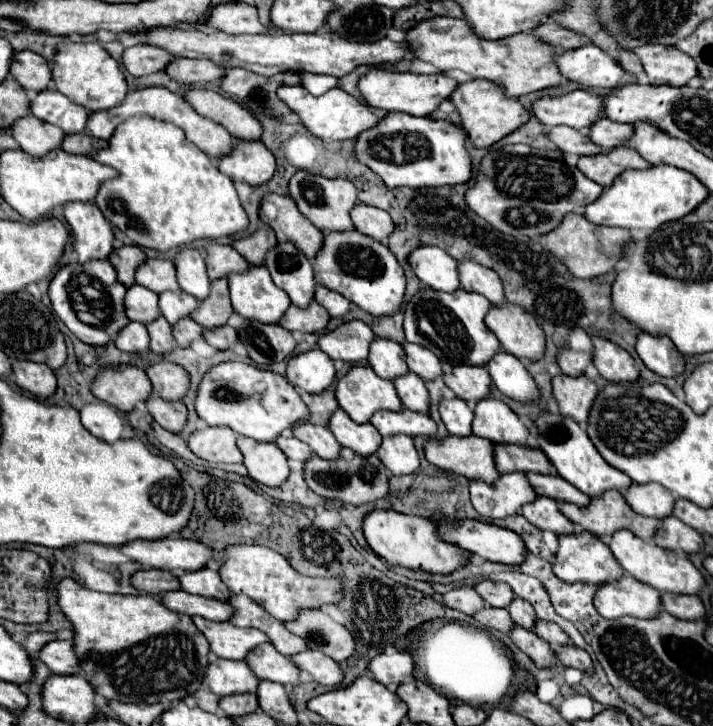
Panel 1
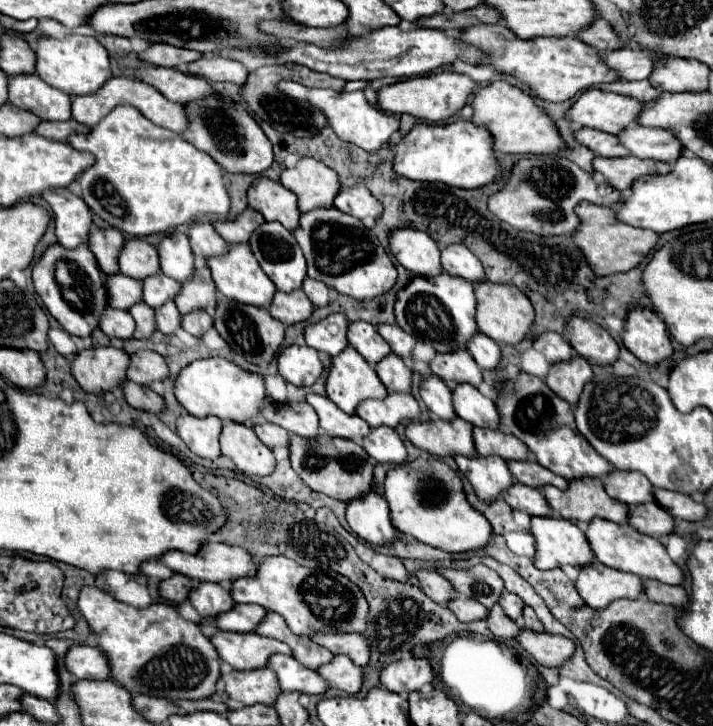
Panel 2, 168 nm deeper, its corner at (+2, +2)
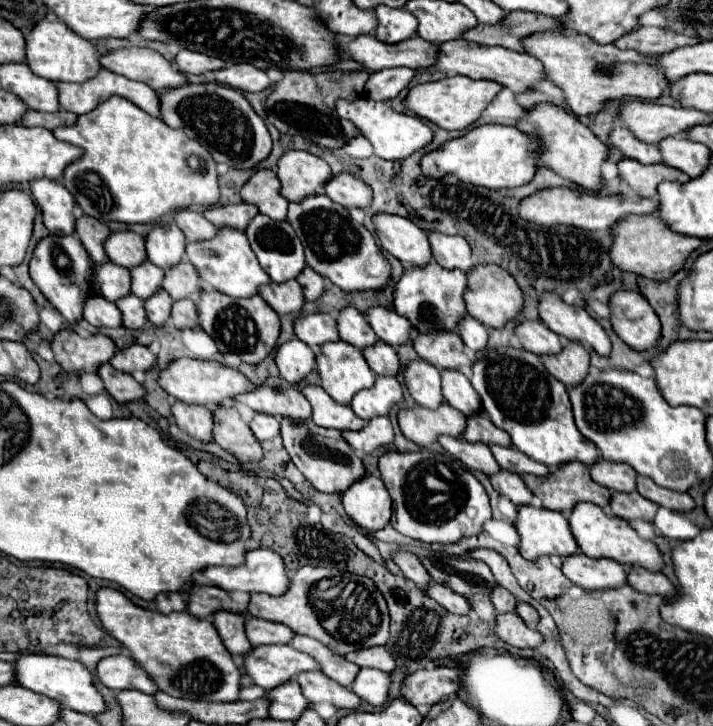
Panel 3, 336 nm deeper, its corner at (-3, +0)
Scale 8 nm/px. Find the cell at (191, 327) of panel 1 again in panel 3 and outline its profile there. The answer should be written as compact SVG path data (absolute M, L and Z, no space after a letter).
M158 290L156 296L152 296L152 298L148 298L148 300L144 302L148 320L150 320L154 326L164 326L164 324L168 324L168 322L170 322L170 316L172 316L172 304L174 304L174 300L168 296L168 292Z

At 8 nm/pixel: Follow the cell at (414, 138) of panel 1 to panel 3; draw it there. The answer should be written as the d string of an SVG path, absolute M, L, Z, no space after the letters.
M482 124L472 128L464 136L452 138L444 142L440 148L424 154L420 168L424 176L432 176L432 178L456 176L466 184L480 184L484 188L514 188L532 180L534 166L538 164L534 150L536 150L536 140L516 130L514 126Z

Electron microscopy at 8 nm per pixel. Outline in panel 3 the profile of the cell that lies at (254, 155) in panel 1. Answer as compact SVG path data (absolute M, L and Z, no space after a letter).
M210 82L188 84L184 88L160 92L158 96L162 102L162 122L170 128L182 130L188 138L204 144L204 148L216 162L224 162L230 168L238 170L250 170L270 156L270 132L240 90Z

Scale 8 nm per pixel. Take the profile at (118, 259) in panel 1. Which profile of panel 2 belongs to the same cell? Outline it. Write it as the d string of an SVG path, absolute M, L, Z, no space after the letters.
M107 226L107 230L105 228L93 228L89 232L87 246L95 254L97 264L105 274L117 274L119 272L117 254L123 248L123 242L125 242L125 236L111 226Z

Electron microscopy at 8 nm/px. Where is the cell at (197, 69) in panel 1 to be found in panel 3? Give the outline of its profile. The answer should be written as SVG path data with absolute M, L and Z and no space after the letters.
M232 64L228 68L220 68L212 74L214 74L216 82L232 86L242 92L260 92L270 86L266 72L254 68L252 64Z

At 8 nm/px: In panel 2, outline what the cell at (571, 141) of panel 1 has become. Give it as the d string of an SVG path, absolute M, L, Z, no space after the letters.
M581 128L575 132L575 138L579 142L583 142L585 146L589 146L597 156L629 156L631 152L611 134L601 132L601 130L593 130L593 128Z

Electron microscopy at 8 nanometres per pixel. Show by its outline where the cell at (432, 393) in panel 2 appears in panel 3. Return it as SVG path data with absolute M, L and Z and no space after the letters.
M414 360L404 368L406 376L406 386L412 394L412 398L430 410L436 410L442 406L444 396L442 396L442 374L438 368L424 360Z

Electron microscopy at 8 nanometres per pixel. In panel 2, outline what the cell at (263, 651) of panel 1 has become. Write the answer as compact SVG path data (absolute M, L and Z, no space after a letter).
M275 654L275 658L271 658L269 662L269 668L275 670L275 674L279 674L283 692L301 692L301 694L321 696L329 690L327 680L319 678L315 670L307 670L303 664L299 664L291 656Z

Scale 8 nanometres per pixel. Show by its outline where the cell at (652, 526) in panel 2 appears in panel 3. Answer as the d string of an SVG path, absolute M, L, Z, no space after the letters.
M612 492L612 500L610 500L610 508L616 516L624 518L624 520L644 520L644 522L652 522L656 512L658 512L658 504L652 504L650 500L644 500L638 492L634 494L620 494L620 492Z

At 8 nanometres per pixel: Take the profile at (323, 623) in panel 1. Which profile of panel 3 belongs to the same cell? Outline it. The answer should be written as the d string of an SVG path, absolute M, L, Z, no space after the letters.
M376 646L376 648L362 648L356 652L348 652L346 660L358 664L358 666L366 666L366 668L376 668L382 672L392 672L394 670L394 658L390 656L390 652L384 646Z

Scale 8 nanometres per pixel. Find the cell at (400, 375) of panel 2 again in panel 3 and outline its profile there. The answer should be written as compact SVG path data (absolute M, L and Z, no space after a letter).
M378 342L372 348L366 348L364 358L378 376L396 376L402 368L396 350L384 342Z

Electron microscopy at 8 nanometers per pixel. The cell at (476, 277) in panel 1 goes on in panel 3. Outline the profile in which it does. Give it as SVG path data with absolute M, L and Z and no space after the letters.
M428 232L428 238L430 238L434 260L442 268L460 268L464 272L470 272L476 266L470 244L462 236Z

